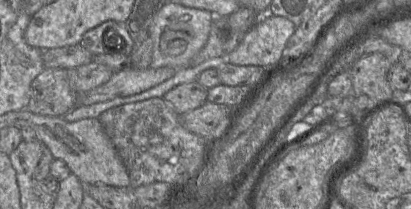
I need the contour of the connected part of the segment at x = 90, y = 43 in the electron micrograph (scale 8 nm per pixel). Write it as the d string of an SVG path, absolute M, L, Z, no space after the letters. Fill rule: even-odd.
M113 20L105 21L85 32L80 43L93 55L130 55L133 48L133 41L125 23Z

